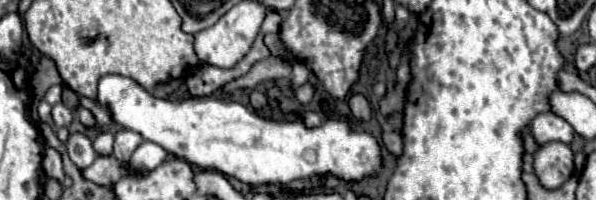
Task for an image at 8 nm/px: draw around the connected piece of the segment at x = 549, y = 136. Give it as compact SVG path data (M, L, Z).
M550 112L538 114L530 122L530 132L538 144L546 144L546 142L554 142L554 140L570 144L574 138L572 126L564 118L558 118L556 114L550 114Z

